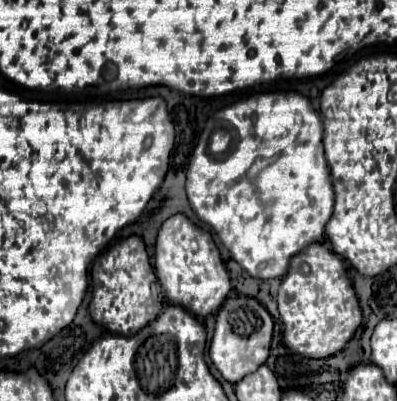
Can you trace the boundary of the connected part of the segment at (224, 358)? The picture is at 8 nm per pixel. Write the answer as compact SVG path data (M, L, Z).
M230 296L216 316L216 330L208 348L212 364L218 368L224 380L236 384L246 374L252 374L262 366L270 354L274 320L270 312L254 298Z

